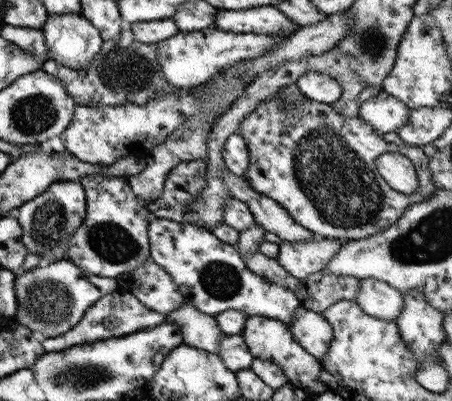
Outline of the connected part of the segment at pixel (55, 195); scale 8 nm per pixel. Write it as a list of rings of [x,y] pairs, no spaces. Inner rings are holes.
[[[77,180],[54,182],[18,210],[16,220],[22,230],[21,242],[28,252],[37,254],[42,265],[67,260],[65,241],[85,218],[85,199],[80,183]]]

